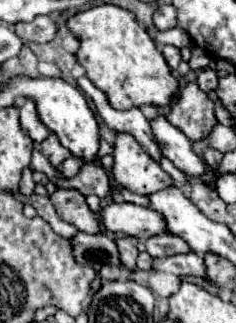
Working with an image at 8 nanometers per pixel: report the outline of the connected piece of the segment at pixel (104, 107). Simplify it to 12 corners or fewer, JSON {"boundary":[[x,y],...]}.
{"boundary":[[88,77],[78,87],[114,131],[130,133],[154,159],[162,151],[138,107],[118,111]]}

